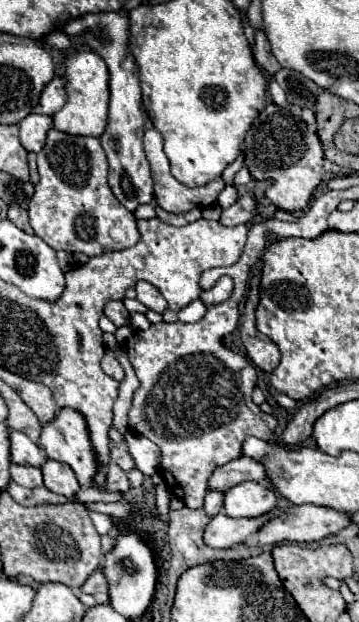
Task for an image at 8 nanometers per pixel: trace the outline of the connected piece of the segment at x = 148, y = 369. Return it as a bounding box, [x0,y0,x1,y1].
[125,223,265,509]

